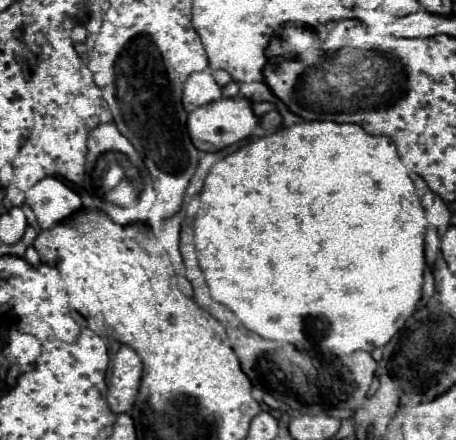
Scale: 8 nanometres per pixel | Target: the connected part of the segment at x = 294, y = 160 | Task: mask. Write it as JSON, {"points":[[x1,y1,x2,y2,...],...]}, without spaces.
{"points":[[304,121,292,127,282,127,276,133,270,133,258,139,256,143,248,143,240,151,220,159,206,177,200,199,202,205,194,217,194,229,196,229,194,261,198,259,204,271,212,299,232,309,248,331,264,339,304,343,306,319,320,317,326,325,324,327,326,347,334,355,348,355,356,349,372,351,374,347,384,347,414,313,416,301,422,295,422,277,426,269,424,247,426,247,428,219,426,219,426,209,416,193,414,181,410,179,406,167,398,157,398,147,394,145,392,137,370,135,360,125,336,123,336,121]]}

